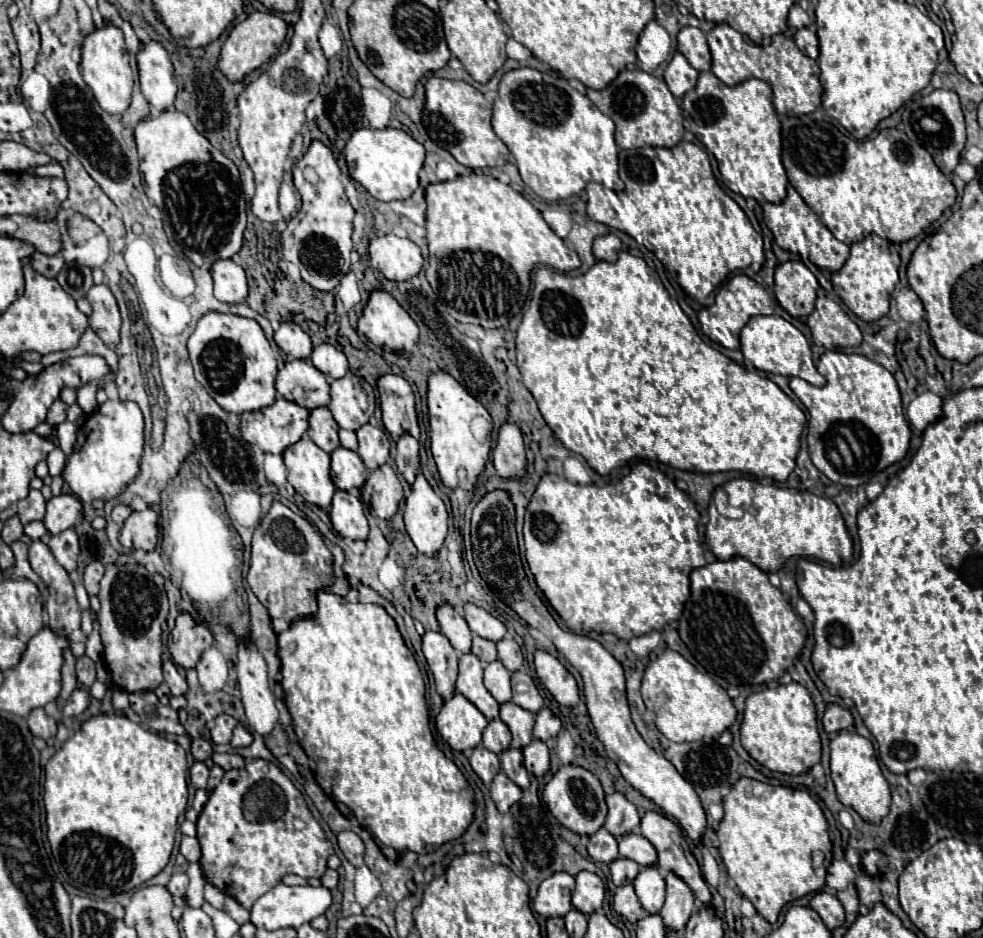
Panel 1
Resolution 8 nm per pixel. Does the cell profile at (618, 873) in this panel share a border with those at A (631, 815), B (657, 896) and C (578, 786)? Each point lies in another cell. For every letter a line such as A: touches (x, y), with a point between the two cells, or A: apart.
A: apart
B: touches (636, 875)
C: apart

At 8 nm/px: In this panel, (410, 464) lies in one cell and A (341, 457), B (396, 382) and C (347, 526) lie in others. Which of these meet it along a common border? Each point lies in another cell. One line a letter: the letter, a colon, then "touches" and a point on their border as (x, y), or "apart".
A: apart
B: touches (407, 433)
C: apart

